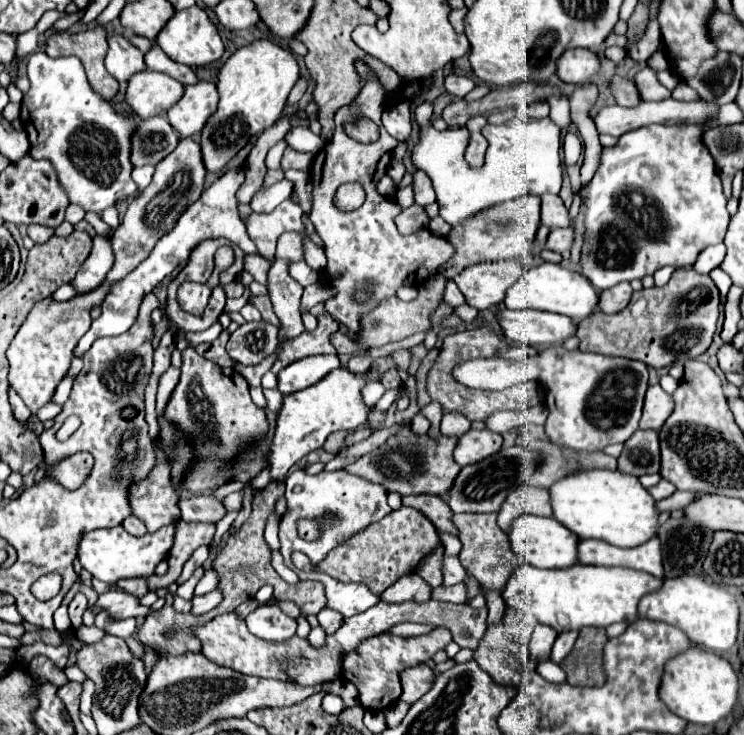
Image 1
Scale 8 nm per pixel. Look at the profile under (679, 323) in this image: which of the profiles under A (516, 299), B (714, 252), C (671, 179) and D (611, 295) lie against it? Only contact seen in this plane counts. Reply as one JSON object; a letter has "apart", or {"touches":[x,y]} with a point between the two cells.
{"A":{"touches":[588,316]},"B":{"touches":[698,271]},"C":{"touches":[683,267]},"D":{"touches":[617,311]}}

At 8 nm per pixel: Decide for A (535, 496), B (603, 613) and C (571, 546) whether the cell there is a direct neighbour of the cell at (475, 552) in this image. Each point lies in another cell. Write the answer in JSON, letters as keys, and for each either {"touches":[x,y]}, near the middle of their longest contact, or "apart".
{"A":{"touches":[498,525]},"B":{"touches":[510,576]},"C":{"touches":[511,548]}}

